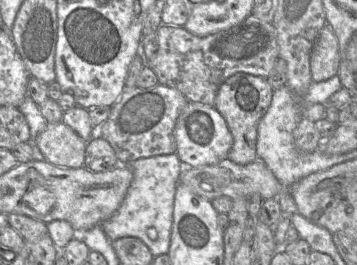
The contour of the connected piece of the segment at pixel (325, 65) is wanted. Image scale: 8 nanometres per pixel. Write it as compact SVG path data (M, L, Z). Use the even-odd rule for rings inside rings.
M325 25L312 49L310 70L313 82L326 81L338 74L340 53L338 40L330 25Z

